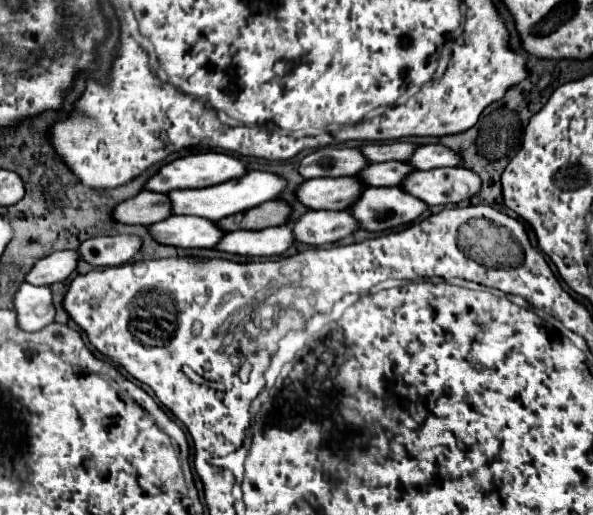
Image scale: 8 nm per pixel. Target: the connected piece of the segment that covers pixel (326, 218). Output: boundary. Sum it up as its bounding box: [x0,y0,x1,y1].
[294,210,360,246]

